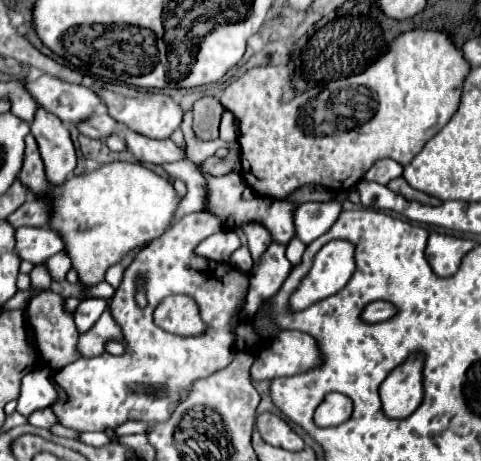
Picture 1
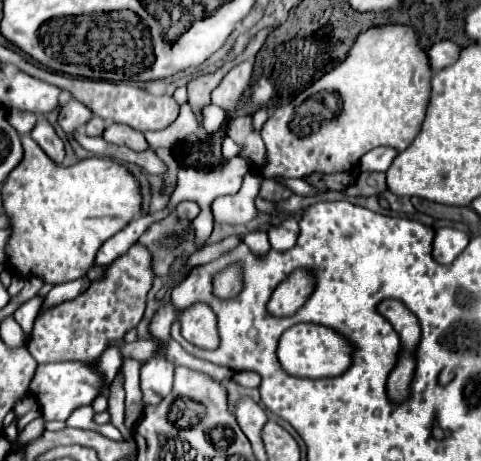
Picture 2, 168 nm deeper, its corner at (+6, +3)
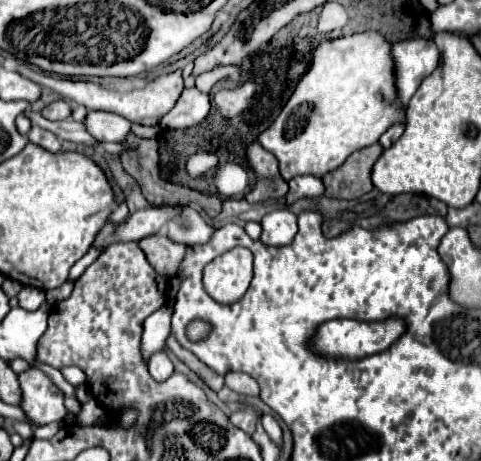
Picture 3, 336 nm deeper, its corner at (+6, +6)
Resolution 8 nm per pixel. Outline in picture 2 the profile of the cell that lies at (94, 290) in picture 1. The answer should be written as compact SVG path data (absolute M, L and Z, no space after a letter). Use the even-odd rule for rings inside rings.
M36 295L24 302L14 313L15 320L27 335L30 335L33 330L34 320L44 298L44 296Z

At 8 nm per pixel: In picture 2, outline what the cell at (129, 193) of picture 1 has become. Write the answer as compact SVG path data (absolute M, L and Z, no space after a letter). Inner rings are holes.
M30 134L22 136L24 158L10 172L2 186L2 206L10 220L10 244L6 246L8 264L20 278L40 278L44 284L64 284L88 274L98 248L116 232L120 232L138 212L142 204L140 184L132 174L110 158L84 158L72 166L60 166L34 144Z

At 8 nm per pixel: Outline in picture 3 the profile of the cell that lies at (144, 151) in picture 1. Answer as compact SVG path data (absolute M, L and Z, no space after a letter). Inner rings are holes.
M90 111L86 117L86 129L98 139L98 141L124 141L130 131L132 123L124 117L118 117L116 113L102 113L102 111Z

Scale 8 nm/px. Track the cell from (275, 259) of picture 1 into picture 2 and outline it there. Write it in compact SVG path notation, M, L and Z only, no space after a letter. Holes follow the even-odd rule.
M260 230L246 234L246 236L244 236L244 242L246 242L246 244L250 246L250 250L252 250L254 254L258 254L258 256L266 254L268 248L270 248L270 244L268 244L268 234L266 234L266 232L260 232Z

